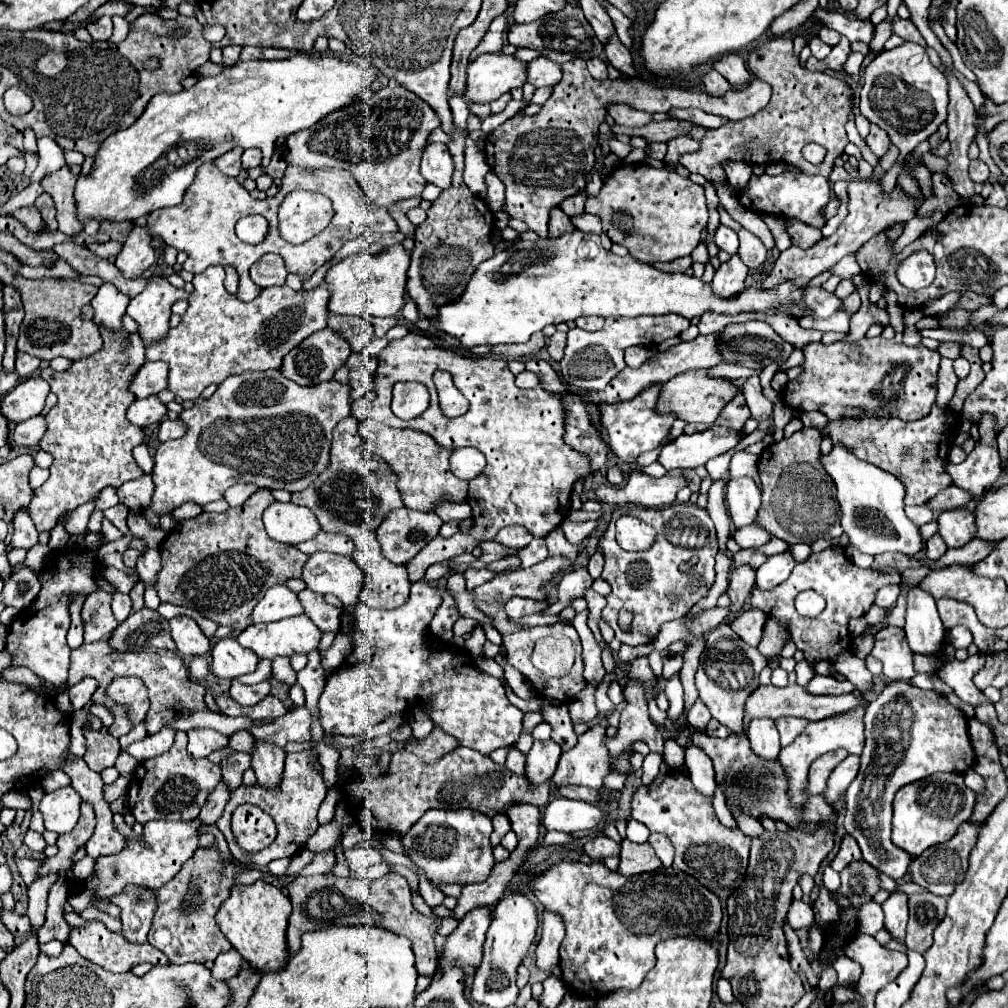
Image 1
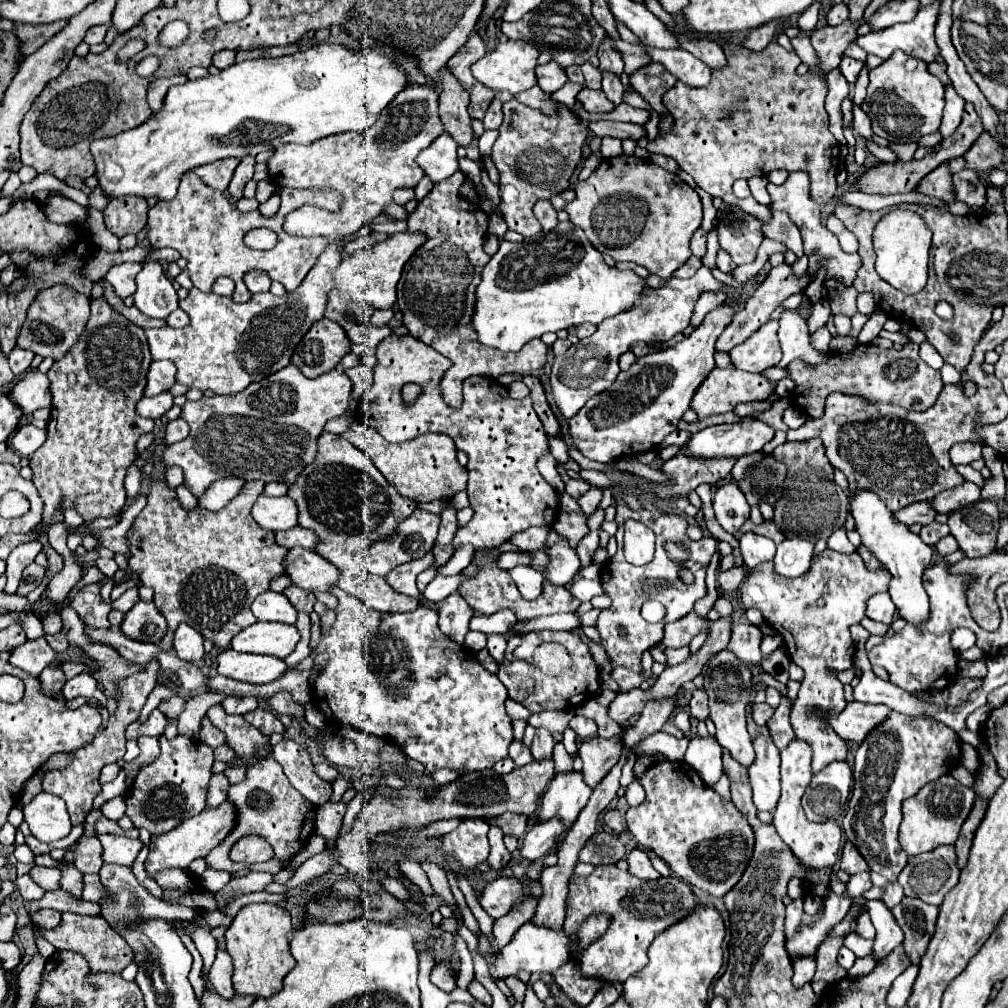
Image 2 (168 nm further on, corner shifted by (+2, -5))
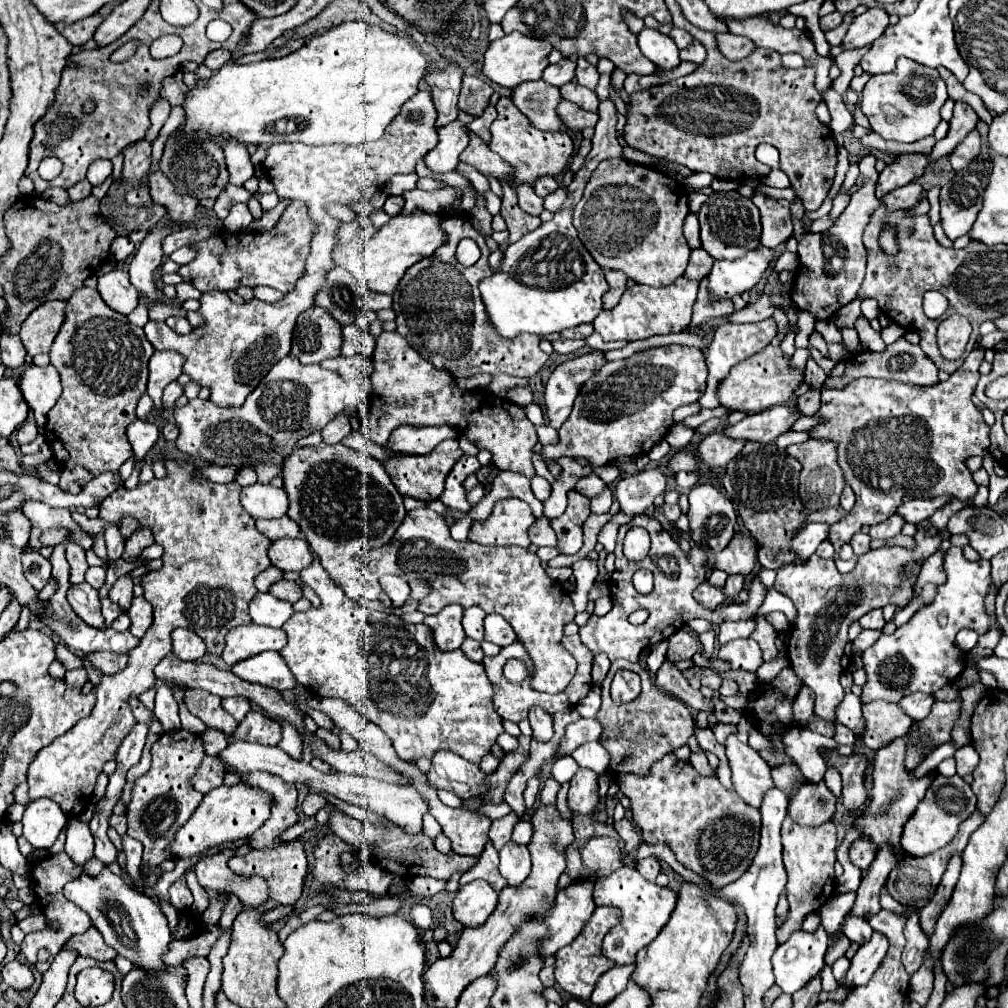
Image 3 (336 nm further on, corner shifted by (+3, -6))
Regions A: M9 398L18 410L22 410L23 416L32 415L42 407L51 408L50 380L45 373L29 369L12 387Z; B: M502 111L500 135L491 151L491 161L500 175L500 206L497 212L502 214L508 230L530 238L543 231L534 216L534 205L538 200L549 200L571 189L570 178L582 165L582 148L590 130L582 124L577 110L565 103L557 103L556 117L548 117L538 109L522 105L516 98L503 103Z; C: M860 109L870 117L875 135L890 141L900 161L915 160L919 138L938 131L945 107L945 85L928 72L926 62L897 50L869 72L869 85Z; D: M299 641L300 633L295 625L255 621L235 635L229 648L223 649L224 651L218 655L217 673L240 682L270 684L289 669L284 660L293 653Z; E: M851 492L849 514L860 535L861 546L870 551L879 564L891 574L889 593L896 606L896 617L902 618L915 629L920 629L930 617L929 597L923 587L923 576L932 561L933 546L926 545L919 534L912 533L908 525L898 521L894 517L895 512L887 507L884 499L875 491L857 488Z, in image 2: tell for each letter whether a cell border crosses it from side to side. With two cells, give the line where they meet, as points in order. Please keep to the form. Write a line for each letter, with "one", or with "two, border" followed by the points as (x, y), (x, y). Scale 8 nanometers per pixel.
A: one
B: one
C: two, border (917, 142), (902, 141), (900, 143), (890, 143)
D: two, border (229, 648), (231, 647), (240, 652), (270, 654), (283, 660)
E: one

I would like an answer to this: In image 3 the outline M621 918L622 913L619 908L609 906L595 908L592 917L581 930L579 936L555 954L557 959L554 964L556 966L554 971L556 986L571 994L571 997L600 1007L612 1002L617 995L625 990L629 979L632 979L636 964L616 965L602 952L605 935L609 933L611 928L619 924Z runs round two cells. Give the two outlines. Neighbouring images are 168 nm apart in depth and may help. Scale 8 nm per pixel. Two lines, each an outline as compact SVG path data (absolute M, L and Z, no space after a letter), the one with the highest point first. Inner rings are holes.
M598 906L595 908L589 922L584 926L579 936L571 942L571 944L561 948L555 954L554 976L556 986L559 986L564 992L571 994L571 997L589 1003L590 996L595 988L595 983L599 981L599 977L610 968L615 967L615 962L605 957L602 952L602 943L605 935L609 933L611 928L619 924L622 918L622 913L619 908L609 906Z
M636 964L615 965L609 971L599 977L595 988L590 996L589 1004L604 1007L612 1002L617 995L621 994L627 987L629 979L632 979Z

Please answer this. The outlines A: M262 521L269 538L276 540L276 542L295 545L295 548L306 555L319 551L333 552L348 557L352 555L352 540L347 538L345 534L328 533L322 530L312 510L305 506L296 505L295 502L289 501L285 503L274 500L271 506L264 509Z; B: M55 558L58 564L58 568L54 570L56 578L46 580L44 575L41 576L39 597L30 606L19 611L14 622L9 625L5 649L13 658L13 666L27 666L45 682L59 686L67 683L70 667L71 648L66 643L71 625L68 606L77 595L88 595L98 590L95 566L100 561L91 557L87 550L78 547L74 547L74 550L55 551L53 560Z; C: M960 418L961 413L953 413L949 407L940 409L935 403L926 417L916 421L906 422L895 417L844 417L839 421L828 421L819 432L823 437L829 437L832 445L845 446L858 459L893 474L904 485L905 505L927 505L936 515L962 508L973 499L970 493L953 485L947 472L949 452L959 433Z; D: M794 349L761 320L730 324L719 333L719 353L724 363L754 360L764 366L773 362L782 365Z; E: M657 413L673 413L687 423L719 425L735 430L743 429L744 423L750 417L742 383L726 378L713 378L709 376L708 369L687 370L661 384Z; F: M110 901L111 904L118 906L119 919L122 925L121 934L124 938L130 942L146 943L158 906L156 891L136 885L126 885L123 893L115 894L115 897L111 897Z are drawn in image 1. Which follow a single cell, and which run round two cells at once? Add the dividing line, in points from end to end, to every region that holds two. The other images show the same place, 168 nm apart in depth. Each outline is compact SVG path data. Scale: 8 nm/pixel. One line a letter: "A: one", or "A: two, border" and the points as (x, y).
A: two, border (320, 528), (312, 537), (295, 545)
B: one
C: two, border (952, 485), (950, 484), (940, 490), (927, 504)
D: one
E: two, border (742, 393), (738, 393), (719, 412), (718, 417), (713, 422), (714, 424)
F: one

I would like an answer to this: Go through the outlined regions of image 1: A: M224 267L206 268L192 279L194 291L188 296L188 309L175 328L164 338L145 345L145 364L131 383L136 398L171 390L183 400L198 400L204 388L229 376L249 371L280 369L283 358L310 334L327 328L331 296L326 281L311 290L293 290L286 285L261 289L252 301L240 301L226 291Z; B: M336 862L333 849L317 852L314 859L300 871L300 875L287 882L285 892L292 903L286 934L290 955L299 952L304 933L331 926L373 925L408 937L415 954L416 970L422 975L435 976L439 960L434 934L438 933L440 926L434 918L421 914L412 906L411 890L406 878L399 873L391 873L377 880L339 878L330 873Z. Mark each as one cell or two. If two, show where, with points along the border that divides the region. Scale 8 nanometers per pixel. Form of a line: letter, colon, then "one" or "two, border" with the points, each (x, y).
A: two, border (145, 361), (162, 360), (167, 364), (167, 388)
B: two, border (329, 872), (305, 876), (298, 875)

